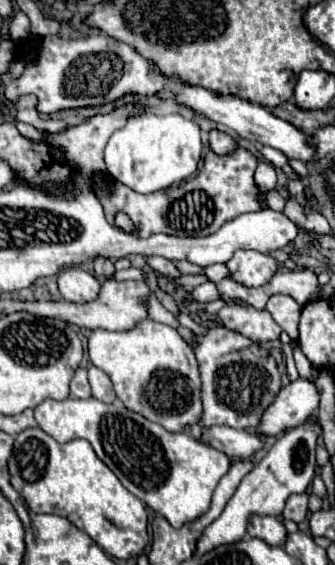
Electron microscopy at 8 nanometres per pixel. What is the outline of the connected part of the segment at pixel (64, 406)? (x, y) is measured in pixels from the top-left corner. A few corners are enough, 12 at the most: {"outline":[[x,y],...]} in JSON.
{"outline":[[44,399],[58,443],[86,439],[172,527],[208,511],[232,463],[120,403]]}

